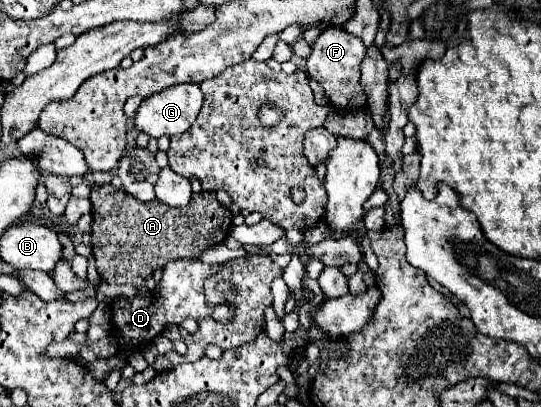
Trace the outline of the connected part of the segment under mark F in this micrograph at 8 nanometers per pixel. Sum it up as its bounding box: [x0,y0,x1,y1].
[307,27,367,111]

